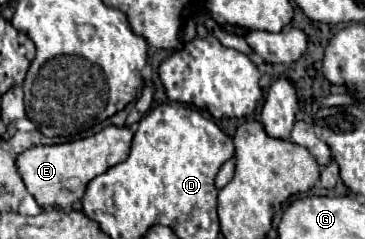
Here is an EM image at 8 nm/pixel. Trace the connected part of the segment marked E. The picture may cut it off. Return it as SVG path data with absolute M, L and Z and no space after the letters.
M108 126L102 132L76 142L28 148L24 150L24 154L18 154L16 168L26 184L26 190L34 196L38 206L66 208L72 206L76 200L82 200L86 186L92 178L124 162L130 154L130 144L132 144L132 132L128 128Z

